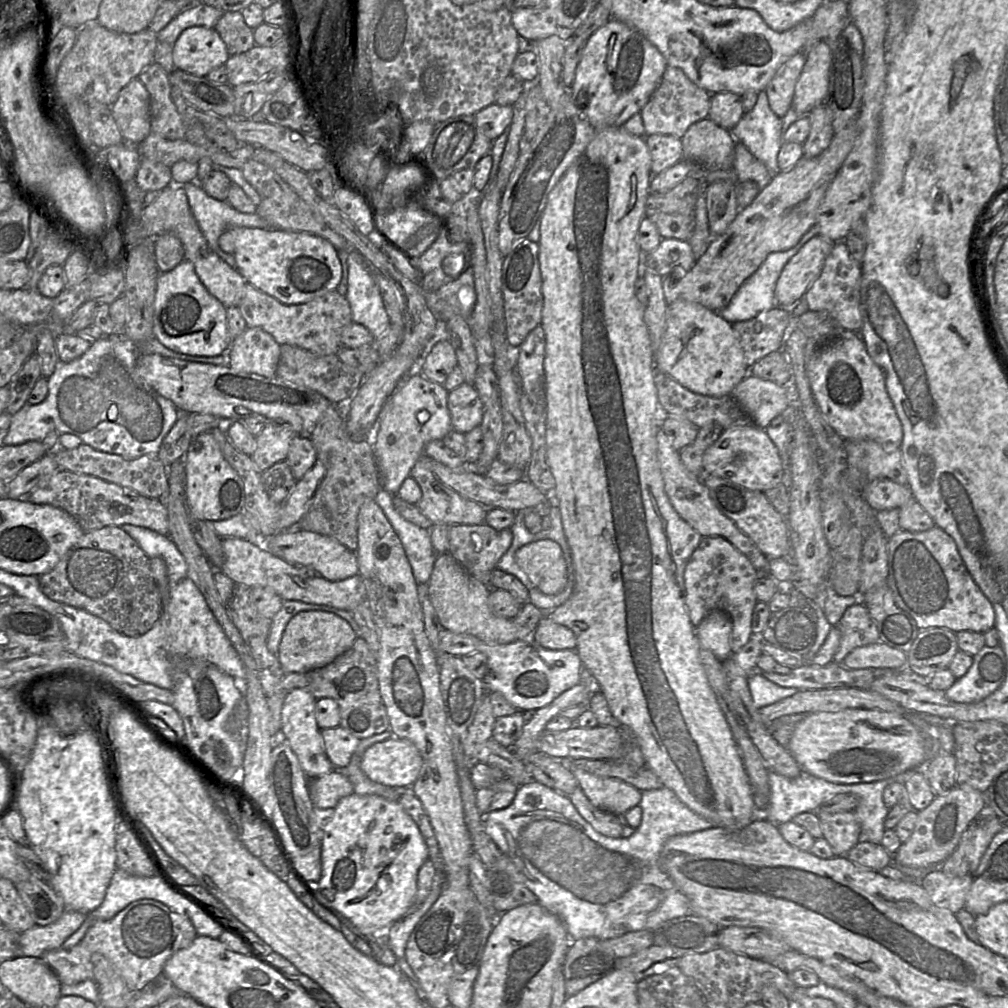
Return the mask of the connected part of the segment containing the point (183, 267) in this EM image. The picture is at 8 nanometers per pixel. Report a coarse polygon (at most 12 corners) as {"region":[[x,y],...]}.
{"region":[[184,259],[156,280],[153,334],[168,349],[227,353],[227,307]]}

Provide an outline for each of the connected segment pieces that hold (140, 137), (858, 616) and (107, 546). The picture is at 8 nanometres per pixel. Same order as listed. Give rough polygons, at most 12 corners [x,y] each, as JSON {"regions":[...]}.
{"regions":[[[137,78],[111,112],[127,143],[152,132],[150,95]],[[861,601],[845,611],[835,663],[877,643],[877,625]],[[121,527],[85,532],[39,577],[51,600],[129,637],[162,613]]]}

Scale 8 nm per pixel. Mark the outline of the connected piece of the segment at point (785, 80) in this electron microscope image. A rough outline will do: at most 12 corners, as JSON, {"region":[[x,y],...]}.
{"region":[[803,50],[779,67],[765,89],[784,118],[805,60]]}

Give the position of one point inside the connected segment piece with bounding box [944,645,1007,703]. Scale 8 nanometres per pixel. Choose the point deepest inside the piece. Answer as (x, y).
(988, 671)

